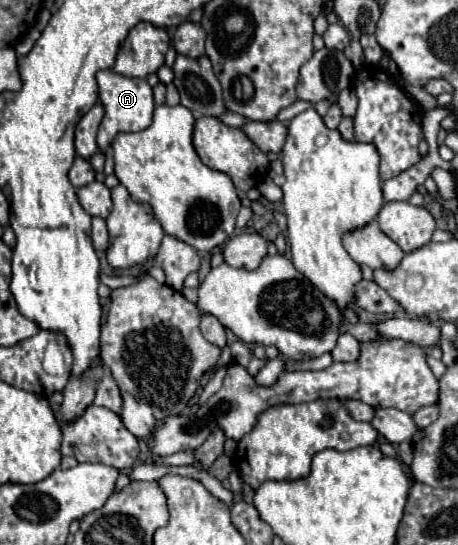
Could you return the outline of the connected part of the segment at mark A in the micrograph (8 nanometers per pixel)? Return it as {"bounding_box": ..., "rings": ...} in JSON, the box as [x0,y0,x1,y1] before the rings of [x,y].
{"bounding_box":[97,69,155,153],"rings":[[[113,69],[99,71],[97,73],[97,85],[99,85],[99,99],[105,107],[105,117],[99,125],[97,145],[105,153],[107,149],[111,149],[111,143],[119,133],[141,131],[151,123],[155,101],[153,101],[153,89],[149,87],[149,83],[145,79],[121,77],[119,73],[113,73]]]}

